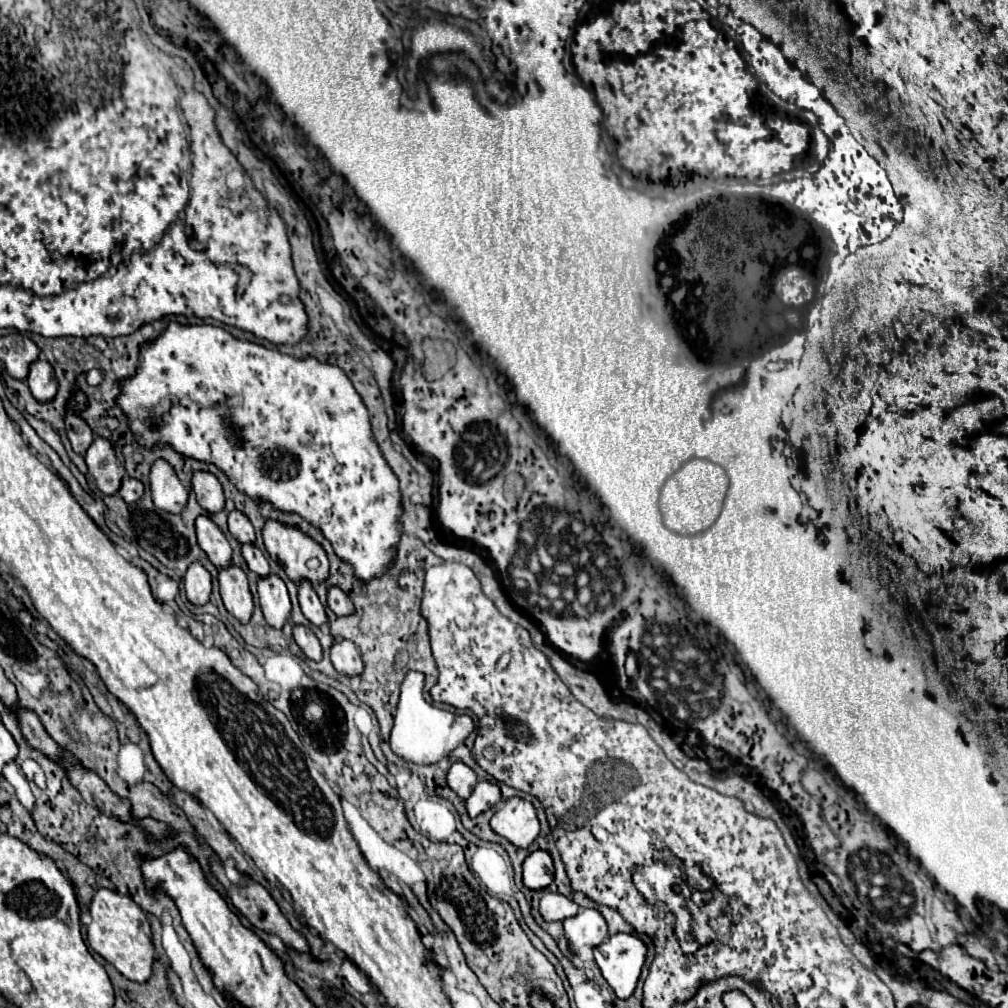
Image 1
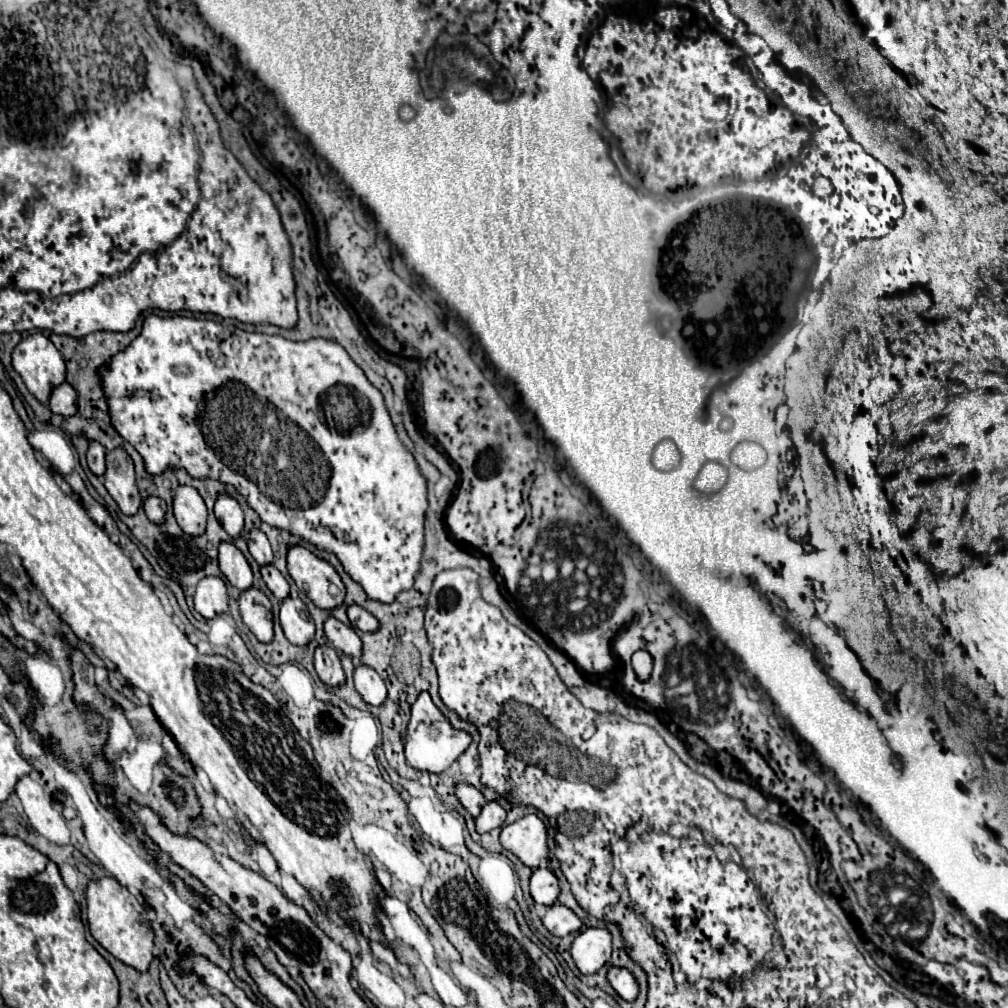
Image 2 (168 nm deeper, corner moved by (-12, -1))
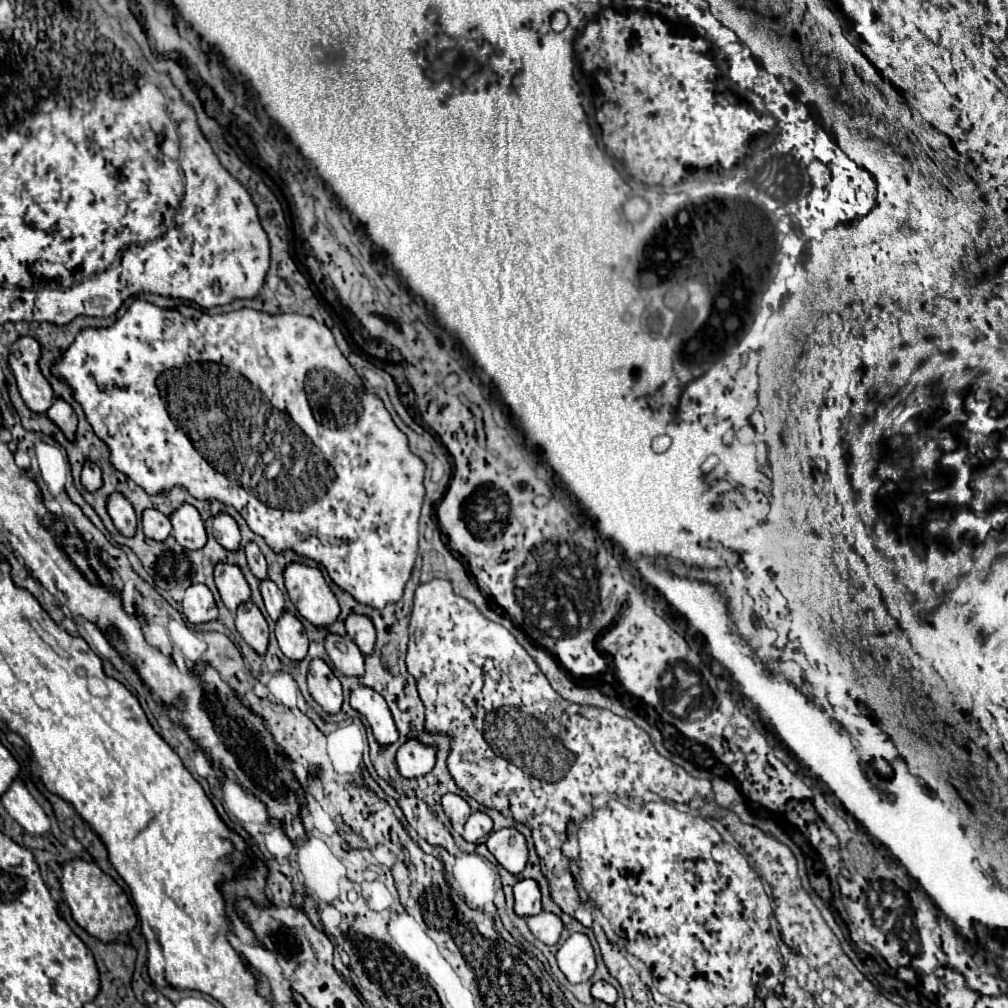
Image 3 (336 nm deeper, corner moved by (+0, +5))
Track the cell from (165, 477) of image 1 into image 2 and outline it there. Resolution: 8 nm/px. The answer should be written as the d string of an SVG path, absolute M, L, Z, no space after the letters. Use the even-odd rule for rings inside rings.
M178 486L174 494L174 516L176 516L178 526L184 530L184 534L188 536L204 534L208 510L196 488Z

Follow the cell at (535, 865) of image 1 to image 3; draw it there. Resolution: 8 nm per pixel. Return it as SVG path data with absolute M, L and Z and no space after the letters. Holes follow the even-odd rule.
M522 878L514 884L514 910L518 916L532 916L542 912L542 894L536 880Z

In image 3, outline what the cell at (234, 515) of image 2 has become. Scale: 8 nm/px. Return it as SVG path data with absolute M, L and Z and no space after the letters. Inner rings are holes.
M220 512L212 518L212 526L214 526L214 538L226 550L236 550L240 546L240 530L232 516L228 516L226 512Z

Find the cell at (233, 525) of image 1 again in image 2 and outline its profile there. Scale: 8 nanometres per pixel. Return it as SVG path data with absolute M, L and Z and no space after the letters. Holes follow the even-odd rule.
M252 530L252 532L250 532L248 548L250 548L252 558L254 558L260 566L268 566L268 564L272 564L272 560L274 560L274 556L272 556L272 548L270 548L270 542L268 542L268 538L264 536L262 530Z

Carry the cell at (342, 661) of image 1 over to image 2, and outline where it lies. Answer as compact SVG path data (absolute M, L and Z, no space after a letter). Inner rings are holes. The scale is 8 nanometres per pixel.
M360 664L354 670L354 682L356 682L356 690L364 702L368 702L372 706L382 706L386 702L386 686L376 670Z

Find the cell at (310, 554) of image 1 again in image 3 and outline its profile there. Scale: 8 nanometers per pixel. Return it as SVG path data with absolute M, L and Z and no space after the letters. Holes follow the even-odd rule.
M290 562L284 570L286 590L298 612L316 626L328 626L340 614L338 600L326 584L320 568Z

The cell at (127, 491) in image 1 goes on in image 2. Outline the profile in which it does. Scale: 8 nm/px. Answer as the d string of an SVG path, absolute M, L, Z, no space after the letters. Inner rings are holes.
M148 498L144 500L144 510L148 520L152 520L154 524L164 524L166 520L166 504L160 498Z

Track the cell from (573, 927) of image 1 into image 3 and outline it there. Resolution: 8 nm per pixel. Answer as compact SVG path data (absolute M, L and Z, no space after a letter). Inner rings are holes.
M574 932L558 950L558 966L568 982L586 982L596 970L596 956L590 938L584 932Z

